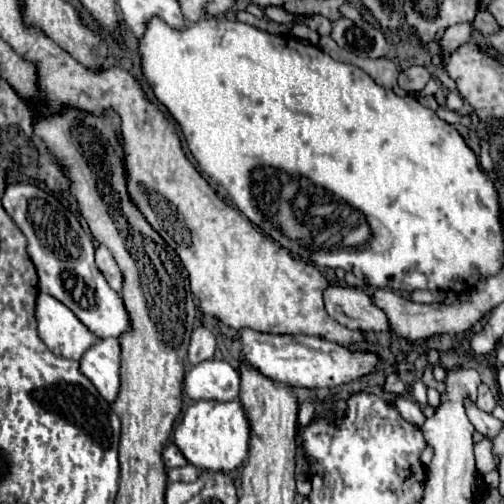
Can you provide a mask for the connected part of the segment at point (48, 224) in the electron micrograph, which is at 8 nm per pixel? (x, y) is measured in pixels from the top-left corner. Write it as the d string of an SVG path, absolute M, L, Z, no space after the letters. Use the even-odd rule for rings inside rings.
M29 182L9 184L5 188L1 204L7 210L7 214L13 218L13 222L19 226L19 230L25 234L25 238L29 240L27 252L29 252L29 256L37 268L37 274L39 274L39 290L47 292L53 298L57 298L59 302L63 302L97 338L109 338L109 336L119 336L121 332L127 332L129 330L129 316L125 312L125 306L121 304L121 296L109 288L107 280L101 276L99 268L95 266L93 240L85 234L85 230L81 228L75 214L71 214L53 194L49 194Z

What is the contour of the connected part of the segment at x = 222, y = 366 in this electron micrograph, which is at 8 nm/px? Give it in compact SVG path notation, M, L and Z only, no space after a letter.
M205 360L185 374L185 392L191 400L233 400L239 396L239 372L225 360Z

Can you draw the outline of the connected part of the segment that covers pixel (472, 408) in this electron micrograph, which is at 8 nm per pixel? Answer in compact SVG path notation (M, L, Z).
M465 398L465 410L467 410L467 416L469 416L471 424L475 426L475 430L479 430L483 436L495 438L499 434L499 430L503 428L501 420L497 420L495 416L479 410L471 398Z

